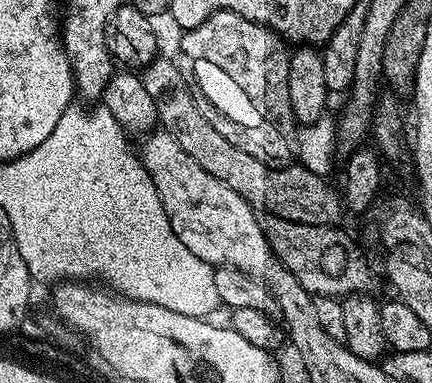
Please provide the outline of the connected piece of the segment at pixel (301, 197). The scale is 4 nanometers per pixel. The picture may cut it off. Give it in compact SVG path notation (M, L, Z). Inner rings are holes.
M157 57L147 65L142 72L143 83L149 97L153 99L158 113L158 124L209 175L220 179L227 187L241 195L258 212L280 217L286 221L296 221L306 225L334 225L340 224L345 206L338 188L335 189L327 182L326 176L309 171L298 163L287 163L282 167L274 167L266 161L241 151L235 144L229 143L223 135L214 130L205 115L197 108L187 82L180 72L178 64L172 60Z

